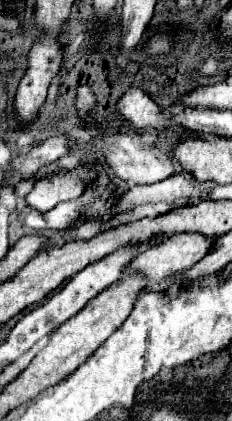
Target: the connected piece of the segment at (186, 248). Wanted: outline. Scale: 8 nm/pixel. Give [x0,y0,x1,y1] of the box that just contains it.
[124,232,214,282]

